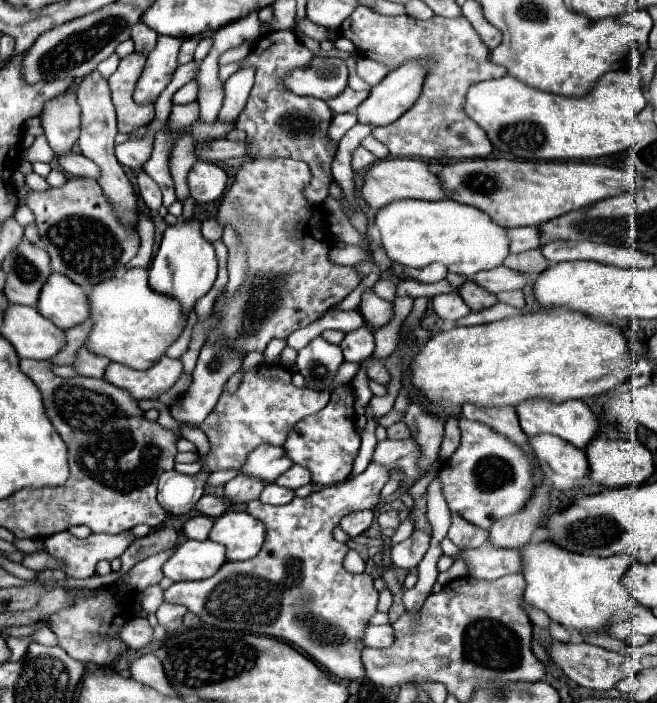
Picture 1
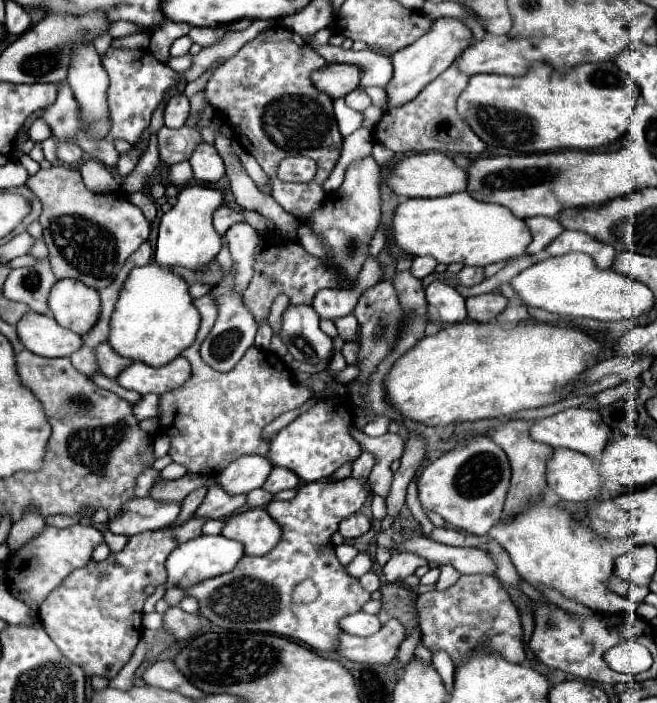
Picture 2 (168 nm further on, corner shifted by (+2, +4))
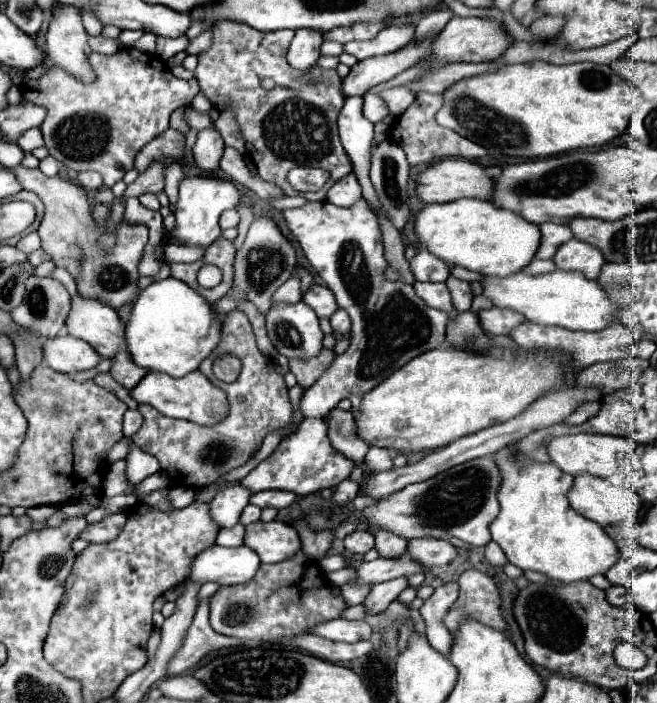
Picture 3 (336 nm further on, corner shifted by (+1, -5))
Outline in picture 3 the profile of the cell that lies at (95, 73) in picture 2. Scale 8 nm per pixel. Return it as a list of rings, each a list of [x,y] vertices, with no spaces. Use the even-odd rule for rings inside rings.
[[[56,9],[56,13],[50,17],[44,49],[54,65],[66,69],[66,73],[78,77],[78,81],[94,81],[94,71],[88,63],[92,49],[88,45],[88,33],[84,31],[78,9]]]

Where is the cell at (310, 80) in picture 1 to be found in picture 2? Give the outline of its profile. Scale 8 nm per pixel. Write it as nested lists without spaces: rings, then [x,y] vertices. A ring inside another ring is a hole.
[[[329,64],[321,72],[313,72],[313,84],[325,90],[327,96],[343,98],[353,92],[361,82],[361,68],[353,64]]]

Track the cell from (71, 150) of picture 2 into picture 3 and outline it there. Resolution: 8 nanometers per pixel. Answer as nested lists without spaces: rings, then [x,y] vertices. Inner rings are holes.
[[[80,171],[76,181],[84,189],[100,189],[102,187],[102,177],[98,173],[92,173],[92,171]]]

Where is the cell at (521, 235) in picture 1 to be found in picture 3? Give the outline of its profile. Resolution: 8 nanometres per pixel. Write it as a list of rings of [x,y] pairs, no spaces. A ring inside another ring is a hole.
[[[542,223],[540,233],[542,233],[542,241],[540,241],[540,247],[538,247],[538,253],[536,253],[538,259],[552,259],[554,253],[558,251],[558,247],[572,239],[572,231],[570,231],[568,225]]]

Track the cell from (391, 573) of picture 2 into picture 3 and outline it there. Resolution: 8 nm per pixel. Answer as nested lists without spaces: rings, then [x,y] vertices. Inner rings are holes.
[[[398,577],[398,579],[384,581],[380,585],[374,585],[372,591],[370,591],[370,595],[364,601],[366,613],[368,615],[382,613],[406,587],[408,587],[408,579],[406,577]]]

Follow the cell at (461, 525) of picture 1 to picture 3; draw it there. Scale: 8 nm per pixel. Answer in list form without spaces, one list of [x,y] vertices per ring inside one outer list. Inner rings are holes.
[[[414,539],[408,543],[408,555],[422,565],[436,567],[450,563],[456,557],[456,549],[446,539]]]

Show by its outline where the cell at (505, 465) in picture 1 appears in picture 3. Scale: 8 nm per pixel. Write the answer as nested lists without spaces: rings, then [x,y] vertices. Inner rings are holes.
[[[492,457],[472,459],[472,461],[466,461],[462,465],[456,465],[456,467],[448,469],[448,471],[432,477],[428,481],[408,485],[402,491],[392,493],[390,497],[376,501],[372,507],[368,507],[364,511],[364,515],[368,519],[370,529],[378,529],[380,527],[380,529],[392,531],[392,533],[396,533],[400,537],[406,537],[406,539],[416,539],[416,537],[438,537],[438,539],[458,537],[468,545],[484,547],[490,541],[488,527],[494,521],[494,517],[498,515],[498,511],[500,511],[500,505],[498,505],[498,499],[496,499],[498,489],[500,489],[500,479],[502,479],[502,473],[498,469],[498,463]]]

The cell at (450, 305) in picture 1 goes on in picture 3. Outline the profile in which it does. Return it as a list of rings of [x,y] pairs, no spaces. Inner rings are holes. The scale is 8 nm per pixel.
[[[414,283],[414,291],[416,295],[430,307],[448,313],[450,319],[454,319],[454,305],[450,301],[450,291],[446,287],[446,283]]]

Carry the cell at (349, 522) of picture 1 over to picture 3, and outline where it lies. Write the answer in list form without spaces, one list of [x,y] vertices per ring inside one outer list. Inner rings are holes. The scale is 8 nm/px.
[[[358,529],[354,533],[350,533],[346,539],[344,539],[344,547],[350,551],[350,553],[366,553],[374,547],[374,535],[366,529]]]

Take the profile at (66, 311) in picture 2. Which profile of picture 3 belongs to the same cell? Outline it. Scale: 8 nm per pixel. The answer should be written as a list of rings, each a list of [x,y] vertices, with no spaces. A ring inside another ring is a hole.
[[[82,295],[72,297],[64,329],[68,335],[86,341],[98,355],[108,359],[114,357],[114,353],[124,343],[118,313],[104,303]]]

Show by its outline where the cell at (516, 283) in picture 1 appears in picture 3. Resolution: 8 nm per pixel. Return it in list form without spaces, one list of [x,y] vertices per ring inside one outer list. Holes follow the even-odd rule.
[[[448,277],[446,279],[446,285],[450,289],[450,295],[452,295],[452,303],[456,307],[458,313],[464,313],[464,311],[470,311],[470,305],[472,305],[472,289],[470,289],[470,283],[466,281],[460,281],[456,277]]]

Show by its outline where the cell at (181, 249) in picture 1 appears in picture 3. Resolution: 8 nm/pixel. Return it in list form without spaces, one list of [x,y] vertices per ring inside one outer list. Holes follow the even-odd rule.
[[[186,177],[186,179],[182,179],[180,199],[174,209],[176,225],[168,233],[168,237],[172,241],[178,241],[180,245],[188,245],[188,247],[202,247],[202,249],[210,247],[222,235],[222,229],[218,227],[220,215],[226,209],[236,207],[238,199],[240,199],[238,189],[226,179],[216,179],[216,177]]]

